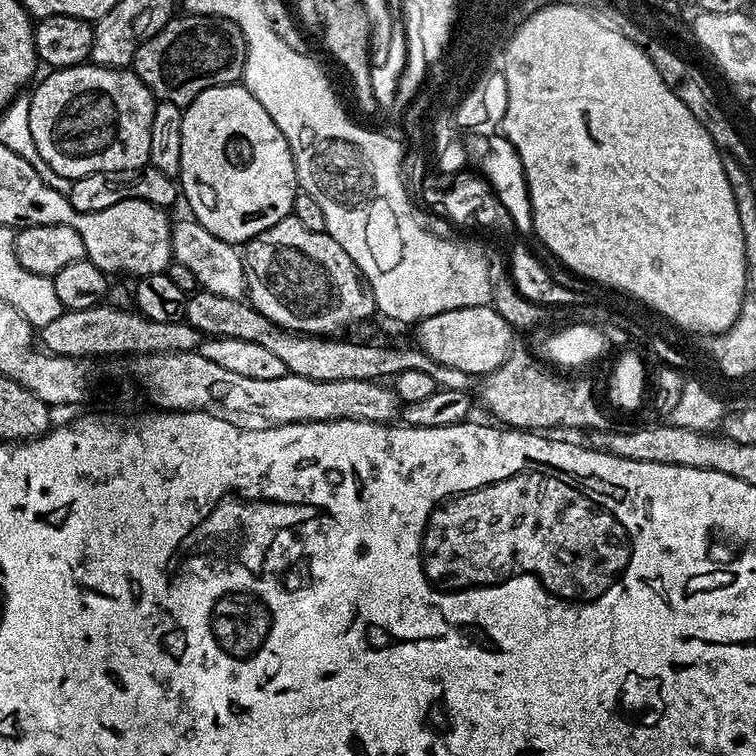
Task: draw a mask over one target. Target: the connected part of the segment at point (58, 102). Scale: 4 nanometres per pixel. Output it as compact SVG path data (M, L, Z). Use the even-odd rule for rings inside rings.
M85 62L78 66L69 68L58 68L47 73L49 76L37 86L31 89L28 101L30 102L30 134L32 135L32 146L35 155L44 159L43 167L49 168L52 172L57 172L60 176L65 176L65 181L71 182L82 178L86 174L95 172L134 172L148 164L150 154L150 126L154 126L154 110L158 103L151 90L142 82L142 78L136 76L135 71L128 68L104 68L100 64Z

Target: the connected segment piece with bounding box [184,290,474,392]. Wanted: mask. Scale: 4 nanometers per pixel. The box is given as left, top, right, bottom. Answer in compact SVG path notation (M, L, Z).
M197 290L189 295L184 320L204 338L221 336L242 338L242 342L258 342L258 346L263 346L265 350L271 350L277 358L282 358L289 374L298 378L314 378L314 382L380 382L385 379L383 376L395 378L402 370L418 370L422 374L430 374L430 378L434 378L434 382L446 390L468 392L471 384L472 387L474 384L474 377L466 374L466 370L434 362L434 358L430 358L430 354L423 352L419 346L390 348L386 344L362 344L356 340L290 332L270 322L270 318L252 307L247 299L222 298L222 294Z

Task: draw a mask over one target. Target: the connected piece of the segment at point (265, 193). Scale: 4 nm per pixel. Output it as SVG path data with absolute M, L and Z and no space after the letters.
M243 83L219 84L202 90L184 108L182 118L182 166L178 177L178 188L188 199L191 215L214 238L222 238L228 244L243 246L262 230L270 230L282 218L292 215L298 185L296 167L290 154L290 146L282 130L274 126L274 118Z

